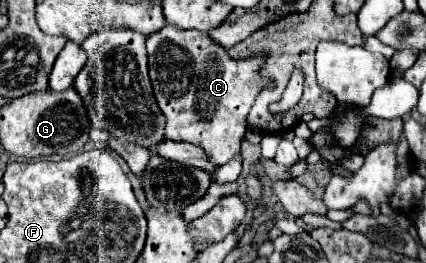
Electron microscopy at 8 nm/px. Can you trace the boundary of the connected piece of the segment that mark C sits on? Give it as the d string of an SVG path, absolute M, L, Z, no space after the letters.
M165 25L157 33L147 37L147 53L149 53L149 77L153 85L153 95L157 105L165 117L165 139L185 141L201 147L213 165L225 165L233 157L239 157L241 139L247 131L245 117L257 97L257 91L263 87L257 59L235 61L227 55L227 51L217 45L207 33L183 31L173 25Z

